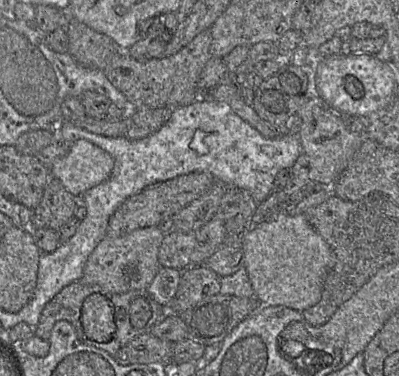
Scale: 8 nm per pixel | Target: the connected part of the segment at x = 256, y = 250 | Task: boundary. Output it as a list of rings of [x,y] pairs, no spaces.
[[[277,213],[272,219],[249,232],[243,239],[241,249],[244,255],[244,268],[248,273],[254,297],[260,305],[285,306],[303,312],[321,300],[325,278],[332,266],[332,249],[309,223],[305,213]]]

